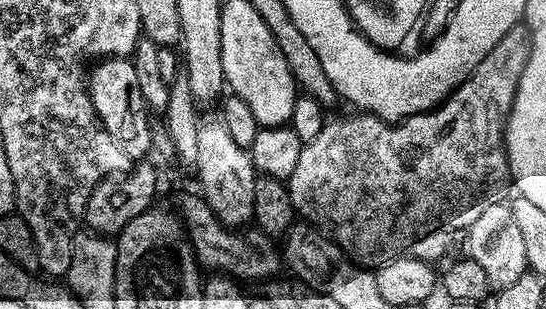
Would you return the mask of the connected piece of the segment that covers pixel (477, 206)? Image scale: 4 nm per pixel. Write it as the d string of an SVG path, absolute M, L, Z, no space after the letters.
M518 24L515 28L511 28L511 32L507 32L507 36L503 36L503 40L499 40L499 44L495 44L495 48L491 48L491 52L487 52L487 56L481 61L479 68L475 68L473 75L435 109L410 118L402 118L401 121L395 123L385 122L373 114L364 112L353 112L350 118L337 118L334 122L333 119L326 121L323 132L319 132L319 136L315 136L315 140L302 145L299 160L295 164L295 172L291 172L291 176L287 179L294 211L300 217L302 214L305 217L302 219L306 223L312 224L316 229L324 232L333 239L336 245L341 247L346 255L352 256L354 259L393 259L402 252L408 251L418 238L424 238L426 234L444 226L453 232L464 231L473 225L488 207L500 203L505 198L505 189L510 189L509 161L505 155L505 121L509 119L515 92L519 88L519 80L523 76L523 68L528 59L529 32L524 25Z

